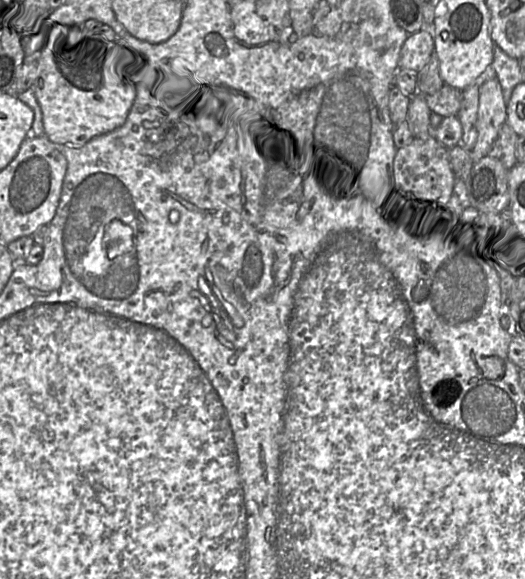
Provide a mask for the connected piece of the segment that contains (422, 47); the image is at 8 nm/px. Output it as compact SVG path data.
M426 30L410 34L404 42L399 58L399 69L419 72L434 52L434 40Z

